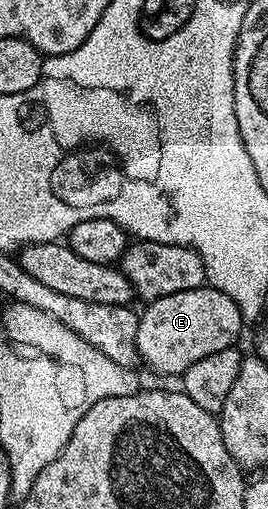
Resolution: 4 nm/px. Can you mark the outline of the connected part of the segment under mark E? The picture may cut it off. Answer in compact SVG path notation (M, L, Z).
M206 284L193 288L189 292L173 292L173 296L161 296L161 300L150 303L147 311L139 314L137 324L137 352L139 362L147 365L149 369L156 370L159 374L175 374L181 376L197 360L204 356L213 356L213 352L232 349L236 345L239 333L245 329L245 323L237 304L225 296L225 292L217 292Z

